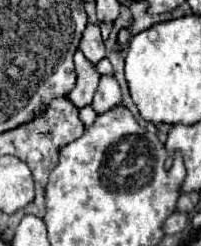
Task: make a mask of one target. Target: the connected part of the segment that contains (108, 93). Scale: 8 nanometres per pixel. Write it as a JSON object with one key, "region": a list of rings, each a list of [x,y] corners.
{"region":[[[102,76],[100,86],[94,94],[94,102],[92,102],[94,112],[96,114],[110,112],[116,106],[120,106],[120,102],[122,102],[122,96],[120,96],[120,86],[118,86],[116,78],[114,76]]]}

